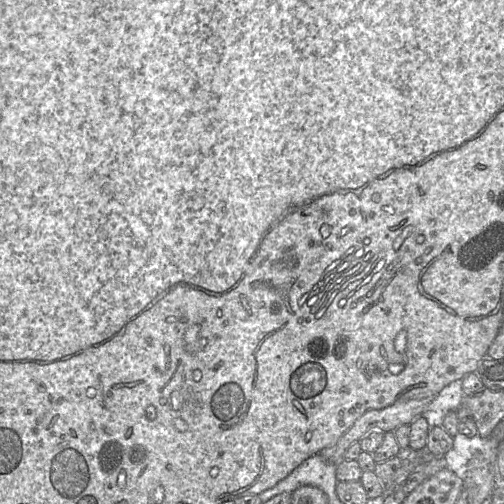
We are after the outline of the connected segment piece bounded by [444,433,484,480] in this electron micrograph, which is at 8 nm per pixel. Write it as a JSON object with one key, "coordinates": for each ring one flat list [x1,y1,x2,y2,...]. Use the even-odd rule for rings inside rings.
{"coordinates":[[458,433,453,437,452,449,444,455,446,468,464,480,468,462,475,452,481,448,483,441,484,438,479,435,467,437]]}

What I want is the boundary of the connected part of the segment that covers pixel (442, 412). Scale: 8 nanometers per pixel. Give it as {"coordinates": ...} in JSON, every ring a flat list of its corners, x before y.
{"coordinates":[[455,380,445,386,429,403,422,416,427,420,429,430,442,426,443,420,450,411,456,412,465,396,462,380]]}

